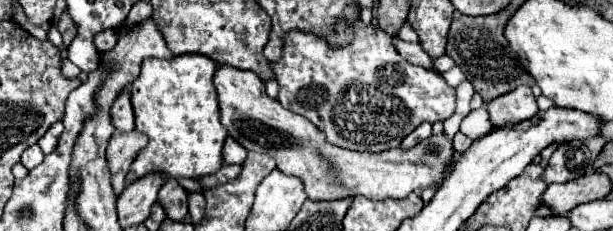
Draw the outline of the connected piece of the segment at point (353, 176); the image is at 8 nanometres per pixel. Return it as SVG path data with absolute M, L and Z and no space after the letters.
M218 64L214 86L220 102L220 120L228 134L246 150L272 156L278 170L284 174L298 176L304 182L308 200L342 200L354 196L366 196L370 200L402 200L410 192L420 194L426 188L438 188L454 166L456 150L446 132L432 134L410 150L398 146L378 154L354 152L330 144L324 138L324 132L304 116L294 114L280 102L268 98L264 82L256 72Z

